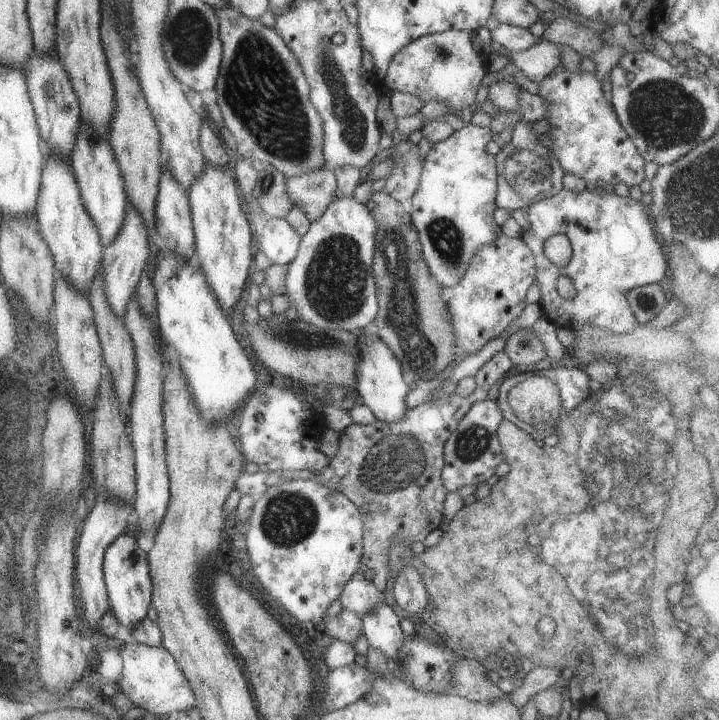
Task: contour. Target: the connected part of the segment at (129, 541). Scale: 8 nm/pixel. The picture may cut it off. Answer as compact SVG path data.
M132 528L124 531L106 549L103 560L104 582L108 592L109 610L121 625L120 635L130 640L129 633L140 624L148 612L151 603L152 580L150 578L148 554L139 547L138 536Z

